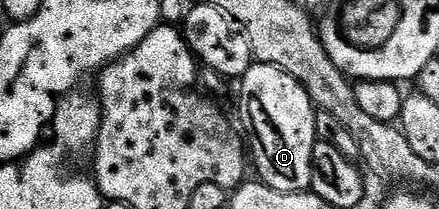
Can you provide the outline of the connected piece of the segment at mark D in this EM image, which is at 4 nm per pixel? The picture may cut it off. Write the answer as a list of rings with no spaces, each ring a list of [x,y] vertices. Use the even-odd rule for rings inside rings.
[[[253,63],[250,69],[240,77],[238,88],[238,116],[242,119],[241,131],[248,137],[248,152],[252,157],[252,168],[258,171],[257,179],[277,192],[304,192],[310,188],[312,178],[312,154],[317,141],[316,109],[310,95],[292,78],[276,66]]]

